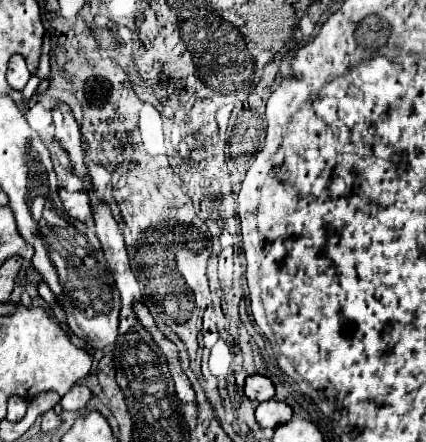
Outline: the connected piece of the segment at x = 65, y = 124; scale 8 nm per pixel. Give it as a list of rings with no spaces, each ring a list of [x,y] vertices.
[[[58,105],[52,111],[54,115],[54,139],[60,143],[62,151],[68,155],[70,171],[78,177],[86,177],[86,163],[84,163],[84,149],[82,149],[82,135],[80,127],[74,121],[72,111],[66,105]]]

